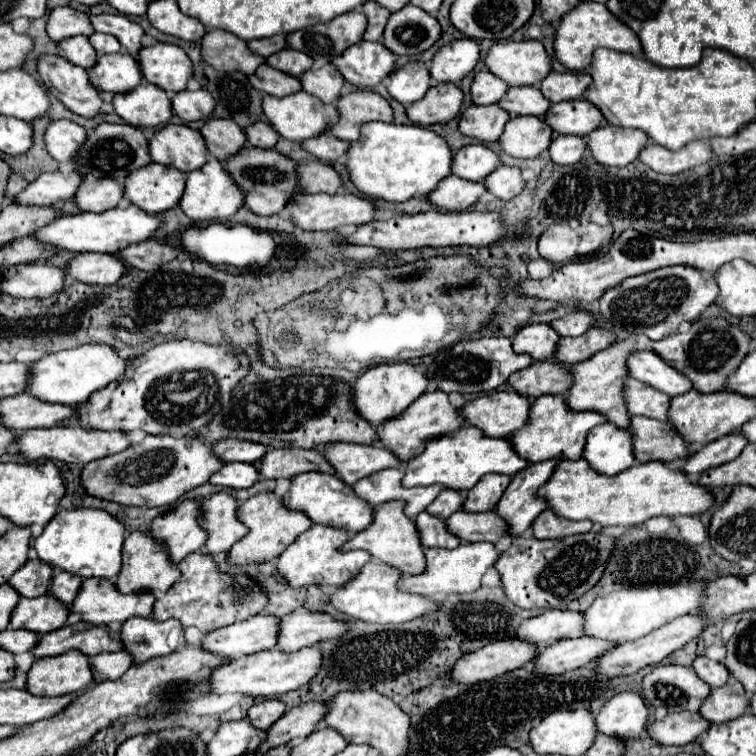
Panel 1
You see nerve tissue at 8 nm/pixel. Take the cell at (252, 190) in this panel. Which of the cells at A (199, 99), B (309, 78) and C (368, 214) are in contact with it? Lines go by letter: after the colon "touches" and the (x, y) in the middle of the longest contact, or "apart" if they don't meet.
A: apart
B: apart
C: touches (291, 200)

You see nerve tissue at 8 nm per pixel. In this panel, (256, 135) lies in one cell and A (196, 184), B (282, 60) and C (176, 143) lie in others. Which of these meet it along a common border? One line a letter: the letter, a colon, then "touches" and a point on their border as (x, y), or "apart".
A: apart
B: apart
C: apart

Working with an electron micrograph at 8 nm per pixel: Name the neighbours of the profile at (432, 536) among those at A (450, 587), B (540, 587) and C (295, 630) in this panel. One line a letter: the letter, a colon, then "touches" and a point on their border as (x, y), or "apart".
A: touches (442, 547)
B: apart
C: apart

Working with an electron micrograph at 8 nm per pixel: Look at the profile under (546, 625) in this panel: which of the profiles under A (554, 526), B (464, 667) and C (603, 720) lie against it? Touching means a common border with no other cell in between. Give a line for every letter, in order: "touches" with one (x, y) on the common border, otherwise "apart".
A: apart
B: touches (529, 641)
C: apart

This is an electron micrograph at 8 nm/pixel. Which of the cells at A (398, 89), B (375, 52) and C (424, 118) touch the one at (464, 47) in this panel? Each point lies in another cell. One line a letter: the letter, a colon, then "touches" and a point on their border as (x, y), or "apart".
A: touches (429, 73)
B: apart
C: touches (446, 82)

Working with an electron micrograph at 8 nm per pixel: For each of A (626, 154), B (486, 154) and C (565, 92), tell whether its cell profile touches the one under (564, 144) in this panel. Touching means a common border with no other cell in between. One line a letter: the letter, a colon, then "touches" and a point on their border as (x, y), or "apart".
A: touches (586, 144)
B: apart
C: apart

